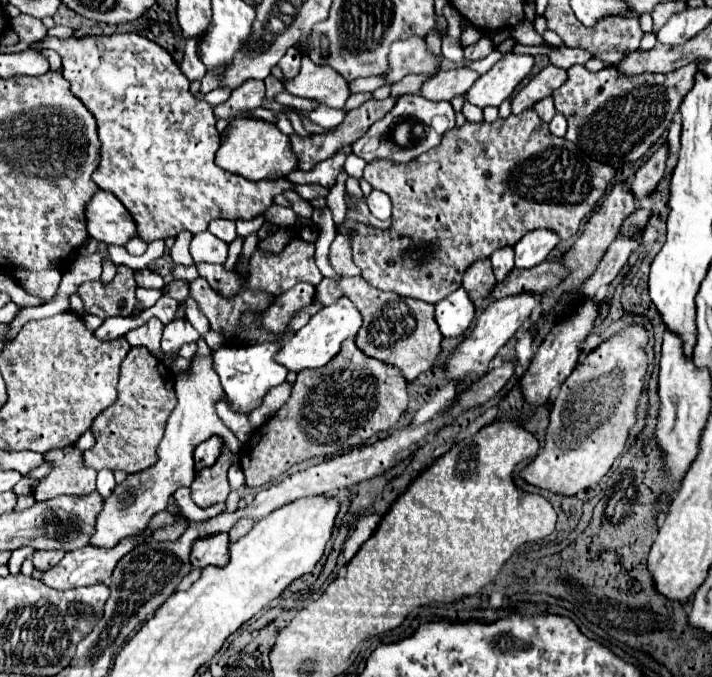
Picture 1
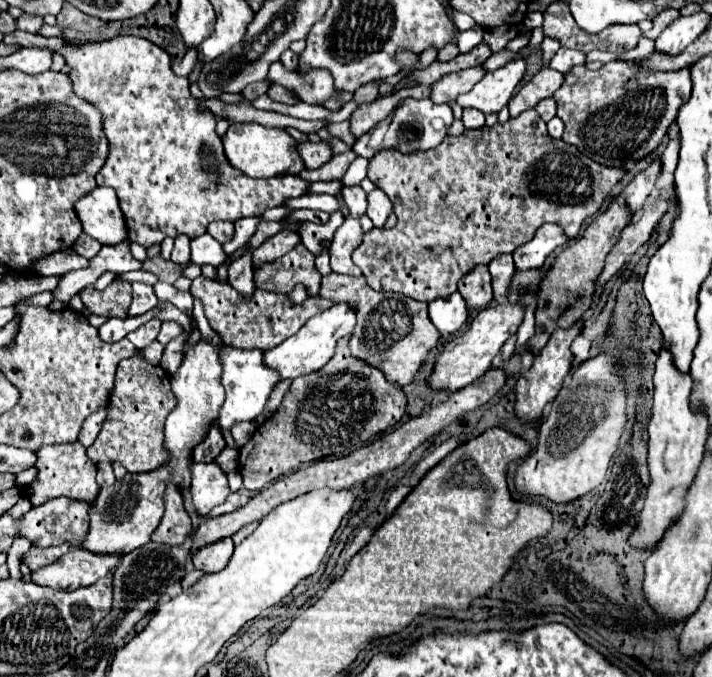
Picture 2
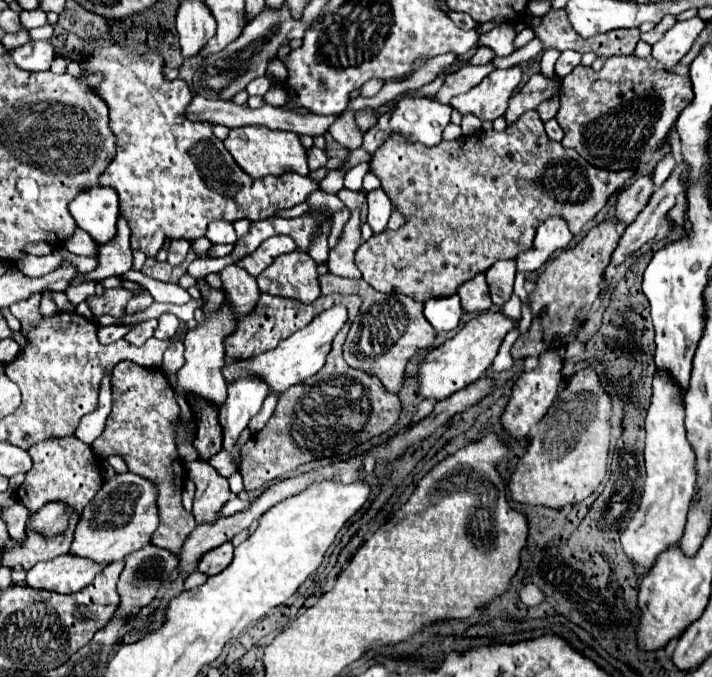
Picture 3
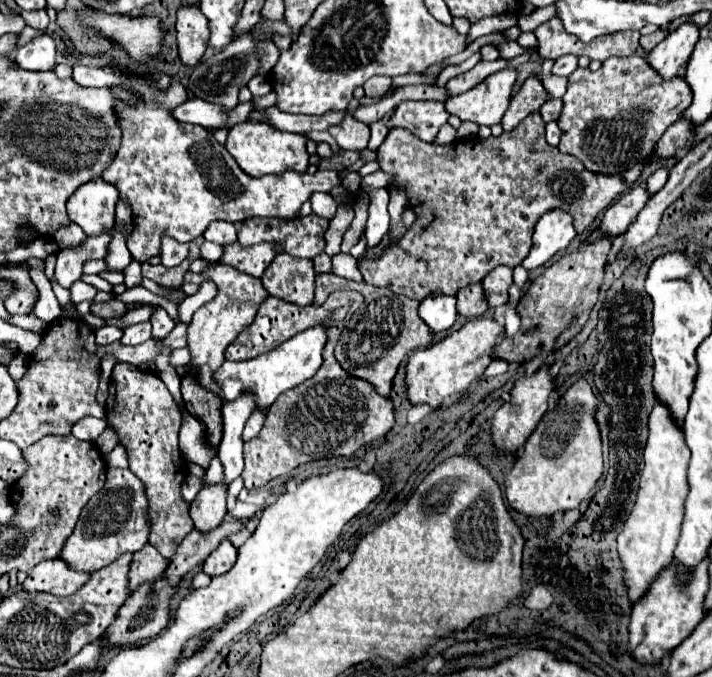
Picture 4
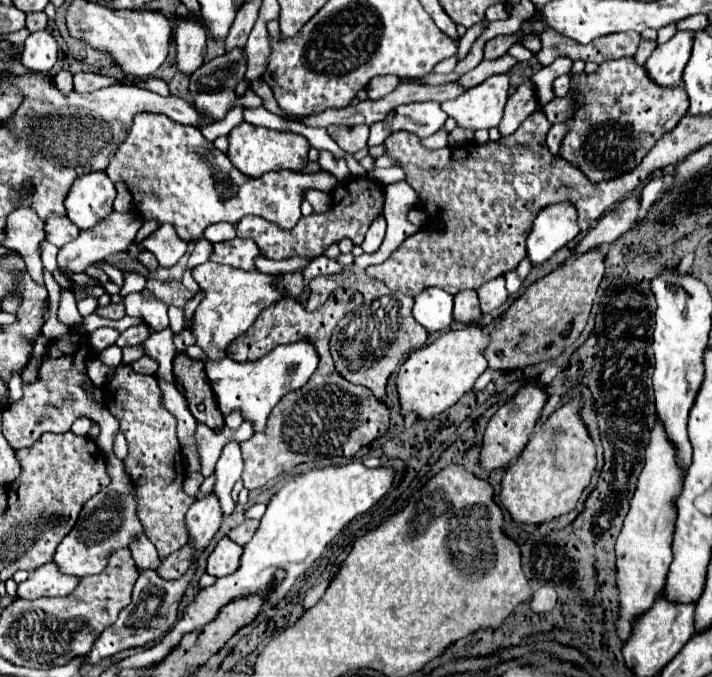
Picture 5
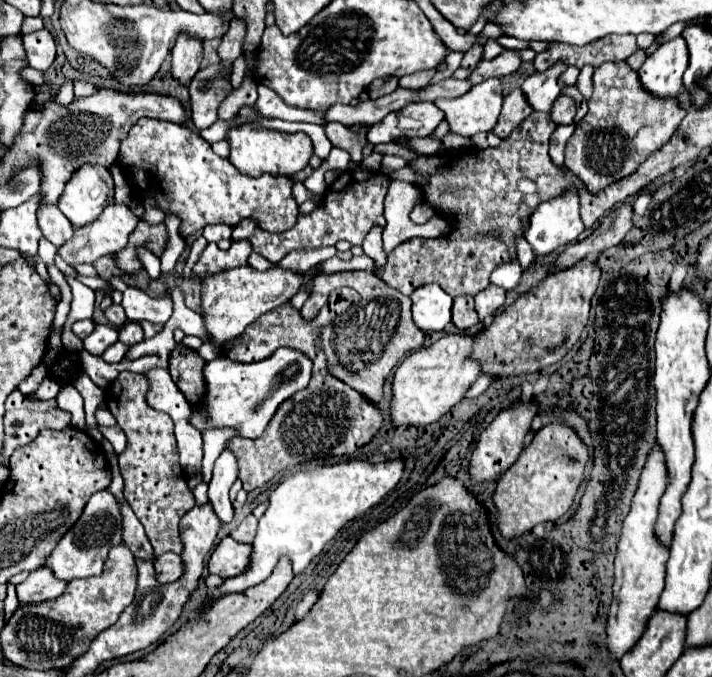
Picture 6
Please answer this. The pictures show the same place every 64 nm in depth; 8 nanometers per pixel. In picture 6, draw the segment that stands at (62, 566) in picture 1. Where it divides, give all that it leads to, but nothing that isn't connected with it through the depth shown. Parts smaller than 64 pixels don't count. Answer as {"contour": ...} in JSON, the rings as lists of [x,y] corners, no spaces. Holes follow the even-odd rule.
{"contour":[[[38,568],[16,586],[16,596],[20,602],[44,602],[54,600],[64,592],[66,582],[58,580],[48,568]]]}

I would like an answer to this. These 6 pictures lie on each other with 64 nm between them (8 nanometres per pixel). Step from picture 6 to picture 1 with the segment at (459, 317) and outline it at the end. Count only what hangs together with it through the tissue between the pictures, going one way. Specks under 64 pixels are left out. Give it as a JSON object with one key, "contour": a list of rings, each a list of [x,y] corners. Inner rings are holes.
{"contour":[[[490,260],[474,262],[466,270],[464,280],[462,280],[462,288],[468,292],[470,300],[474,300],[474,302],[482,300],[482,298],[488,298],[494,286],[496,286],[496,278],[494,278]]]}

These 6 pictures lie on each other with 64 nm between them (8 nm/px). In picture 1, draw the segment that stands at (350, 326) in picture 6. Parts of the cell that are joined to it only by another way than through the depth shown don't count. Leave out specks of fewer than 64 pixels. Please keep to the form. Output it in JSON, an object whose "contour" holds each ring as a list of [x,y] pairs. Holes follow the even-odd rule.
{"contour":[[[342,276],[338,282],[332,278],[324,278],[318,284],[314,298],[326,304],[336,302],[340,296],[348,296],[362,314],[364,326],[360,328],[360,334],[356,334],[356,346],[360,348],[360,352],[366,352],[366,356],[372,356],[376,360],[384,360],[384,364],[396,366],[406,382],[412,382],[418,374],[432,370],[442,342],[432,304],[372,288],[362,276]]]}

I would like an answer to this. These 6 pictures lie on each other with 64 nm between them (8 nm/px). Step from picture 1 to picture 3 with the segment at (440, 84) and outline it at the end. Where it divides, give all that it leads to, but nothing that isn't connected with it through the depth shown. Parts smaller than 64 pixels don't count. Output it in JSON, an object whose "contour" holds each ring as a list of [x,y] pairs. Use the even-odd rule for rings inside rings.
{"contour":[[[484,64],[484,66],[466,66],[454,74],[450,74],[444,82],[444,86],[440,88],[440,92],[436,94],[436,100],[448,104],[450,98],[468,92],[470,88],[474,88],[476,84],[480,84],[490,72],[494,72],[496,66],[494,64]]]}

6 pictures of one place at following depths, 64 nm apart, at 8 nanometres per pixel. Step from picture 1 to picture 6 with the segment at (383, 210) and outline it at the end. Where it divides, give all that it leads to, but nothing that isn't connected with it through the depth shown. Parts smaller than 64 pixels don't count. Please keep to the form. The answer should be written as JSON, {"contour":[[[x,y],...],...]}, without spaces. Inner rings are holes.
{"contour":[[[372,228],[368,232],[362,248],[364,248],[364,254],[374,260],[374,270],[384,268],[384,264],[386,264],[386,252],[382,248],[382,228]]]}

